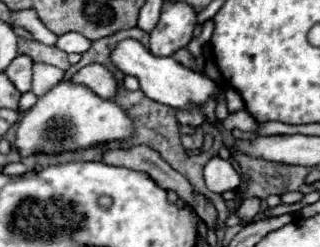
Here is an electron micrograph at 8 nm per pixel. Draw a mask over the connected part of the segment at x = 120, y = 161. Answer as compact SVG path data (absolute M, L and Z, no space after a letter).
M133 146L131 150L109 150L109 152L105 152L103 162L147 172L161 188L177 192L177 196L201 216L201 220L207 224L207 228L215 230L217 210L211 204L211 200L205 198L203 194L199 194L191 186L191 182L185 176L181 176L177 170L173 170L155 150L151 150L147 146Z

